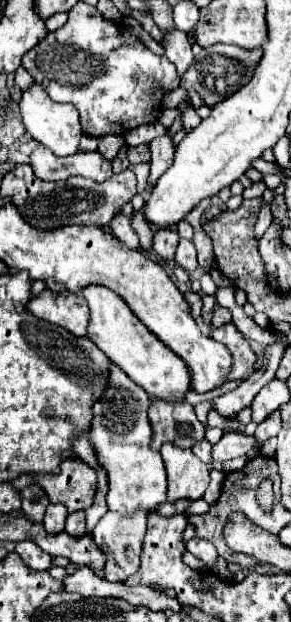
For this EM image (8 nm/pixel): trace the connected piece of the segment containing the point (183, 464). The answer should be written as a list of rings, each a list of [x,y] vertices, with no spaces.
[[[163,443],[161,455],[167,469],[167,501],[177,499],[201,499],[209,485],[209,465],[193,455],[191,449],[181,449],[171,443]]]

